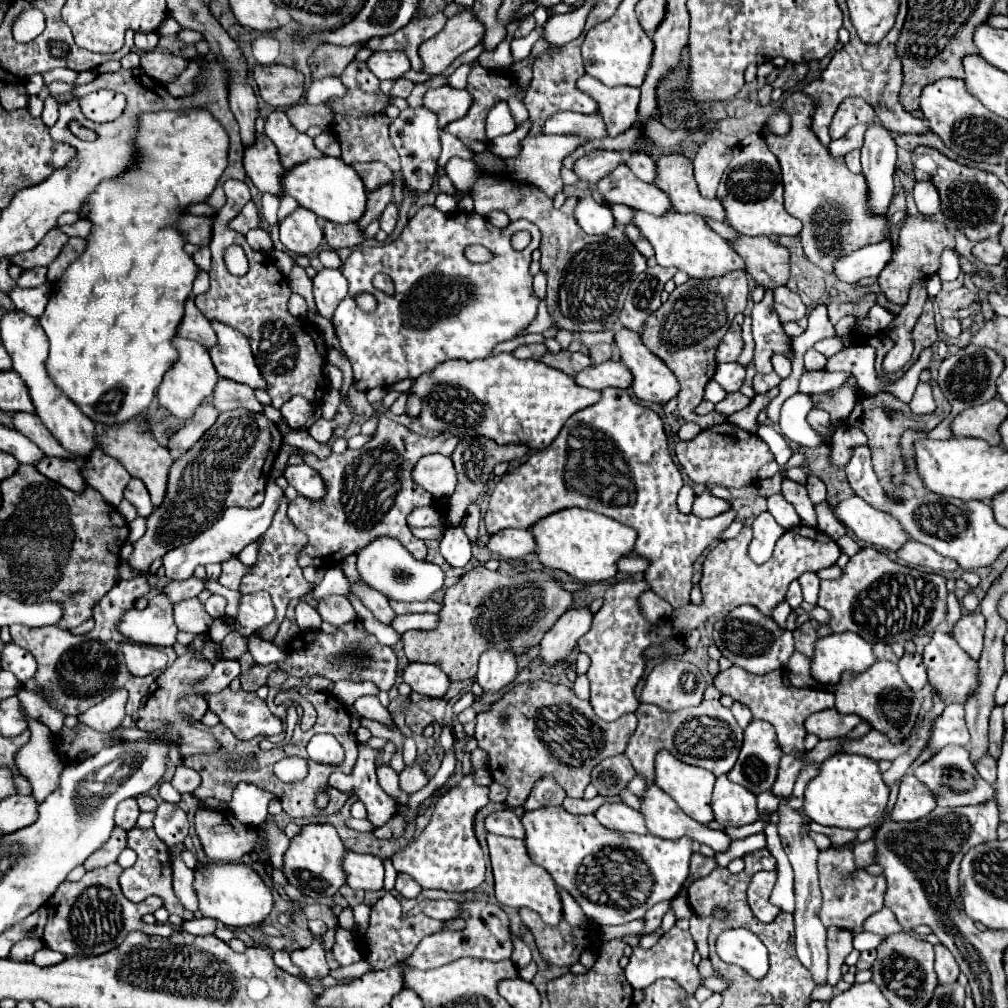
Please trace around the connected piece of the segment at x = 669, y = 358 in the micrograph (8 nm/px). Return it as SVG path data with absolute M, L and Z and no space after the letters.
M730 272L718 280L688 280L670 294L670 298L648 316L640 330L640 340L644 346L656 354L678 378L678 412L686 422L696 422L702 430L721 424L726 418L716 411L703 416L696 416L694 408L704 398L704 386L716 372L714 352L728 332L736 314L744 312L748 302L748 284L744 272Z

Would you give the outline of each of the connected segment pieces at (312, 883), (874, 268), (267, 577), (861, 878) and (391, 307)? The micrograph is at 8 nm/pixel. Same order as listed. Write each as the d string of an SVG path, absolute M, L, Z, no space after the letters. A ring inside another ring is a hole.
M306 824L302 832L292 838L290 848L284 856L284 874L292 886L302 890L304 896L312 900L322 900L334 896L342 884L346 884L346 874L342 870L344 844L330 824Z
M882 240L878 244L860 248L858 252L840 256L834 262L834 274L838 280L854 284L866 276L878 276L886 266L886 262L890 260L890 256L892 256L892 244Z
M286 496L280 498L280 506L274 514L274 520L270 524L270 528L266 530L266 534L260 538L260 548L258 548L258 560L256 564L244 574L242 584L240 584L240 592L256 592L256 590L266 590L272 596L272 604L276 610L274 620L264 626L258 636L262 640L272 642L282 620L284 620L284 612L288 608L288 602L292 598L302 598L302 594L306 594L310 590L310 584L304 580L302 570L298 566L298 548L284 548L284 542L306 542L306 536L288 520L286 516L286 508L288 508L288 500Z
M830 846L826 850L820 850L818 878L820 878L820 890L822 890L822 906L818 910L818 918L826 928L836 926L836 928L852 930L856 926L862 926L862 922L868 916L882 910L884 906L884 894L886 894L884 874L874 876L874 874L868 874L864 868L858 868L854 864L854 854L850 848Z
M424 206L416 212L414 218L406 224L400 238L386 242L376 248L354 248L350 258L342 264L342 274L348 280L348 296L334 310L332 322L340 348L348 356L354 368L354 386L358 392L368 392L372 388L390 388L404 378L418 378L432 372L438 364L446 360L478 360L492 354L492 348L500 342L506 342L518 336L536 316L538 298L532 292L532 276L528 274L530 254L540 246L540 232L534 224L526 220L510 222L506 228L494 228L488 218L470 212L452 212L444 214L434 206ZM518 230L528 230L532 242L526 250L516 252L510 246L510 236ZM468 244L482 244L492 252L492 260L486 264L472 264L464 256ZM374 274L388 274L394 282L396 294L386 296L384 292L372 286ZM362 292L368 292L376 298L378 306L374 312L366 314L354 302Z

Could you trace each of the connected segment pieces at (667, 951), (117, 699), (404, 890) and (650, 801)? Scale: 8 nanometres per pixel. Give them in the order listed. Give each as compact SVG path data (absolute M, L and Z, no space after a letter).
M674 926L652 948L634 946L630 962L624 968L626 980L630 982L632 988L646 988L658 978L672 978L674 982L680 984L680 988L686 990L688 996L692 996L696 992L696 988L700 988L700 984L702 984L702 976L698 974L698 968L692 964L694 952L696 952L696 942L694 942L692 934L680 930L678 926Z
M122 688L118 692L112 692L110 696L106 696L106 700L102 700L102 704L96 704L94 708L88 708L84 714L78 716L78 720L90 728L94 728L96 732L112 732L116 726L122 724L126 712L126 698L128 692Z
M398 874L398 878L396 878L396 890L398 890L402 896L406 896L406 898L416 898L422 888L420 888L420 884L418 884L412 876L408 876L408 874Z
M648 786L640 802L642 802L640 812L646 818L650 834L666 840L678 840L682 836L688 836L694 842L710 846L714 852L726 852L730 848L732 840L724 830L712 830L708 826L702 826L700 822L694 822L658 786Z

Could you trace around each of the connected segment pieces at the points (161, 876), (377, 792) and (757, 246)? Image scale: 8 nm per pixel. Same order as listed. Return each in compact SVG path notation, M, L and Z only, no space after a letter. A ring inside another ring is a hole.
M132 828L128 832L128 848L132 848L138 854L138 860L132 868L124 870L120 876L120 888L124 892L124 896L130 902L142 902L148 896L160 896L164 902L164 908L170 914L178 914L184 920L192 920L192 912L188 912L182 902L176 898L174 890L172 890L172 866L170 866L170 850L168 846L156 836L154 828Z
M360 744L360 754L352 774L332 772L328 778L328 786L340 792L350 792L360 802L364 802L368 820L376 828L384 826L394 816L394 800L378 786L376 772L372 768L372 754L366 754L366 744Z
M738 236L728 242L746 260L746 272L752 274L760 286L770 290L786 286L790 274L790 252L786 252L784 246L774 244L764 236Z

